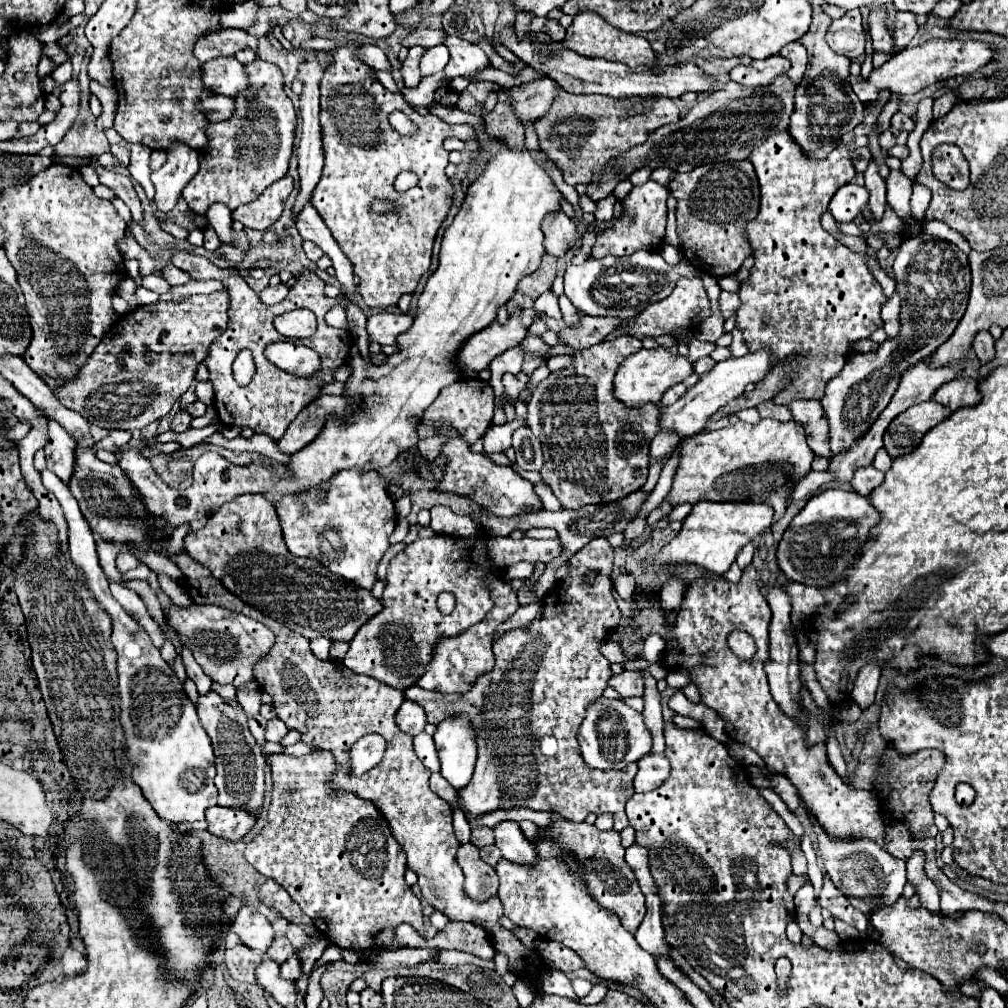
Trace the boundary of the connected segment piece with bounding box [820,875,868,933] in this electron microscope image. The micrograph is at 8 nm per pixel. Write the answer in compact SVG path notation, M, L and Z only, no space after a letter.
M828 875L824 877L824 887L822 887L822 893L820 893L820 905L824 909L828 909L832 913L832 917L846 921L848 925L856 927L860 933L866 931L866 927L868 927L866 915L862 915L858 909L850 907L850 901L842 895L842 891L838 891L834 887L834 883L830 881Z

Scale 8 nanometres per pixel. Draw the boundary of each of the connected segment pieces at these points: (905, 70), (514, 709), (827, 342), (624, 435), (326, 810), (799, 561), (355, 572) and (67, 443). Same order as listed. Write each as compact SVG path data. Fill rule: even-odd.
M934 39L924 45L904 49L902 53L898 53L890 61L886 61L882 67L872 69L872 73L866 79L850 75L846 81L850 83L854 93L860 97L860 101L870 105L870 103L874 103L874 99L878 99L880 91L890 91L892 95L912 95L936 81L944 81L954 75L974 73L976 69L988 65L990 59L992 59L992 49L986 47L984 43L956 41L956 39L948 39L948 41Z
M606 537L592 539L586 547L574 553L574 557L568 561L570 573L544 595L540 615L530 625L512 629L494 643L496 665L492 673L482 675L468 693L442 695L422 691L418 685L404 691L404 699L424 707L426 723L438 725L442 719L452 715L470 717L478 737L478 759L472 781L460 791L462 801L468 807L466 817L470 821L480 819L496 809L528 807L534 811L556 811L568 821L584 821L588 813L610 813L614 817L616 831L622 831L628 825L624 805L634 795L632 779L638 771L638 765L632 763L622 771L594 771L582 763L576 743L576 733L586 715L586 707L602 697L612 675L610 661L598 651L602 641L606 641L606 635L620 621L620 611L612 597L612 553L614 549ZM588 575L596 575L594 583L586 581Z
M788 131L768 137L754 149L750 161L754 163L760 181L762 199L760 213L746 227L756 263L740 289L742 307L736 313L736 327L742 331L752 353L768 347L774 365L786 361L788 357L796 357L796 363L788 363L784 367L788 385L772 399L776 405L786 405L794 399L822 399L828 381L842 371L850 355L850 345L860 339L868 339L876 329L884 327L880 309L886 303L886 295L880 283L872 277L864 257L838 243L820 225L820 217L828 209L832 195L842 185L850 183L856 171L844 145L836 147L830 159L812 161L806 159L806 155L800 155L798 145L790 139Z
M624 335L614 341L602 341L594 347L574 351L572 365L550 373L550 377L538 383L532 391L526 425L542 443L546 465L540 469L540 475L562 503L562 509L612 503L638 491L646 483L648 467L636 467L628 457L630 453L648 447L656 437L658 407L648 403L638 409L628 409L612 395L612 379L620 363L640 349L640 339ZM542 399L568 401L542 403Z
M314 751L312 755L306 757L290 757L284 753L272 755L270 757L270 765L272 765L272 781L274 781L274 789L272 789L272 805L268 811L268 825L266 829L246 847L244 855L248 859L248 863L252 867L256 867L264 877L276 881L280 887L284 887L290 897L300 905L300 909L314 921L314 927L326 937L330 939L332 945L340 947L340 949L352 949L352 951L364 951L364 949L388 949L388 951L396 951L400 949L398 941L396 941L396 927L400 923L408 923L412 925L420 937L426 937L426 929L424 929L424 915L422 915L422 905L418 901L418 897L412 893L412 889L406 885L404 881L404 873L406 873L406 855L402 851L402 847L396 843L396 839L390 835L388 823L382 819L382 815L378 813L378 809L372 803L366 803L364 799L358 799L352 793L334 793L328 785L328 779L336 773L336 761L334 755L330 751Z
M820 491L806 503L806 507L792 519L792 525L788 525L784 531L776 551L778 569L790 581L816 585L820 589L832 585L840 575L844 575L848 563L854 561L860 545L870 535L870 527L874 527L878 519L878 511L856 491Z
M358 469L340 471L328 483L324 501L318 501L316 497L318 497L318 491L310 491L310 493L302 495L302 503L300 503L300 501L296 501L296 495L284 495L284 499L278 503L276 511L280 517L280 527L284 533L286 547L296 557L316 559L324 567L328 567L332 573L336 573L336 575L340 575L340 577L344 577L344 579L348 579L348 581L352 581L364 589L372 589L372 585L376 583L378 563L380 563L384 551L390 547L388 537L396 527L394 501L390 499L390 495L384 489L382 475L376 471L360 473Z
M50 419L44 451L46 451L48 469L56 473L62 481L68 481L74 471L74 447L76 441L66 433L66 429L54 419Z

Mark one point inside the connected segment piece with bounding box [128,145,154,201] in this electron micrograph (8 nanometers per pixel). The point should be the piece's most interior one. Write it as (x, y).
(139, 156)

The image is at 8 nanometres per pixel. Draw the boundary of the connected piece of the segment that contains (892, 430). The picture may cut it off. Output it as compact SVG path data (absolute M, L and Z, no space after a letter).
M934 401L912 405L908 411L900 413L886 429L884 449L892 457L912 453L920 445L922 437L950 415L952 411L948 407L940 407L940 403Z

